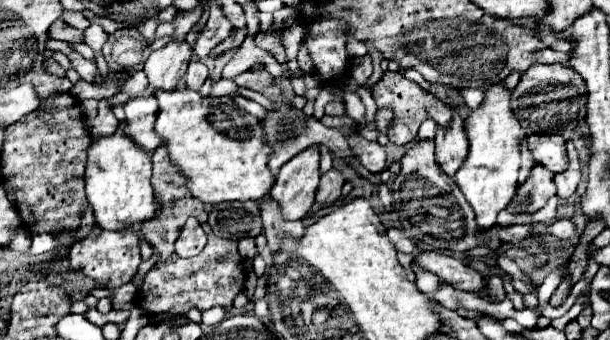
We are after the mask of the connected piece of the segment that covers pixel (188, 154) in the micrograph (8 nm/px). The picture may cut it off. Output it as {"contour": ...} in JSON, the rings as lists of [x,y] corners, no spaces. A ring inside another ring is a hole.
{"contour":[[[191,89],[161,91],[157,93],[157,101],[161,111],[155,121],[155,131],[167,145],[171,161],[179,165],[183,175],[189,179],[187,185],[195,199],[217,205],[223,201],[259,201],[269,195],[275,181],[275,175],[267,167],[269,157],[273,155],[273,147],[267,143],[259,119],[239,109],[237,103],[229,97],[201,97]]]}

